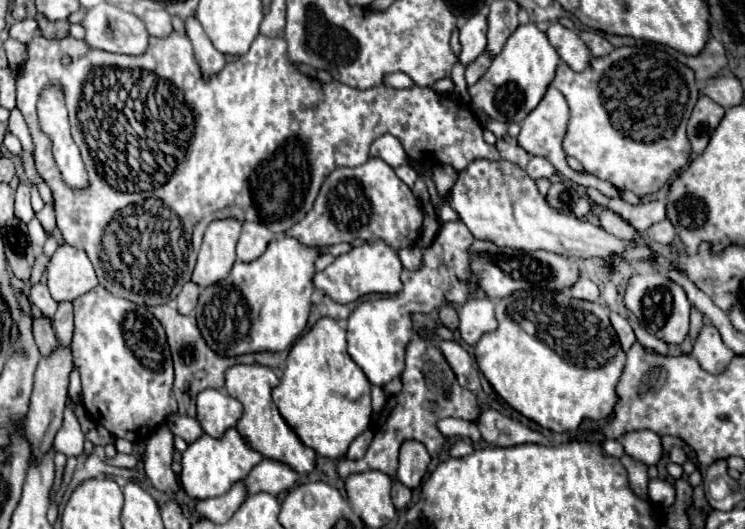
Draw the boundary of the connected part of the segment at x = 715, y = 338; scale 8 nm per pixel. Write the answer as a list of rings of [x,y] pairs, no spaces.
[[[713,324],[703,326],[691,354],[697,358],[699,366],[711,374],[719,374],[727,366],[727,346],[723,344],[719,330]]]

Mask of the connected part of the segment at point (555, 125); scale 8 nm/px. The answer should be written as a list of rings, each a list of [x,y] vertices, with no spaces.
[[[549,86],[545,98],[539,102],[539,106],[523,120],[521,124],[521,132],[517,136],[519,146],[525,148],[531,156],[533,152],[537,152],[539,148],[549,146],[549,132],[553,130],[557,136],[557,146],[555,152],[563,152],[561,148],[561,140],[565,136],[565,128],[567,128],[567,120],[569,120],[569,108],[565,104],[565,98],[561,96],[561,92],[557,92],[553,86]]]

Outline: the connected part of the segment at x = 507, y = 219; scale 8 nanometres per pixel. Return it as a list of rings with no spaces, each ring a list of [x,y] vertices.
[[[475,160],[471,162],[465,170],[461,170],[457,174],[455,184],[449,190],[449,206],[459,214],[459,218],[463,220],[463,224],[469,228],[469,232],[479,238],[479,240],[489,240],[497,246],[509,246],[509,248],[517,248],[517,250],[547,250],[547,252],[555,252],[555,254],[567,254],[567,256],[575,256],[575,258],[607,258],[611,254],[625,254],[629,262],[643,262],[649,256],[649,250],[643,248],[633,248],[629,242],[619,240],[611,234],[607,234],[603,228],[593,226],[585,220],[579,218],[571,218],[565,216],[561,212],[557,212],[555,208],[551,208],[547,204],[547,200],[537,192],[535,180],[531,180],[527,176],[527,172],[523,168],[519,168],[517,164],[509,162],[509,168],[505,166],[503,160]]]

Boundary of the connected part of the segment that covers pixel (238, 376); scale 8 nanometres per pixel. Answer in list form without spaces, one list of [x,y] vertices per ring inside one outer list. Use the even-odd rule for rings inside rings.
[[[235,364],[225,372],[225,390],[243,404],[243,414],[237,422],[239,434],[265,458],[273,458],[289,464],[299,474],[307,474],[315,468],[315,450],[305,446],[293,428],[283,420],[277,406],[271,400],[271,390],[279,384],[279,378],[269,366],[263,364]]]

